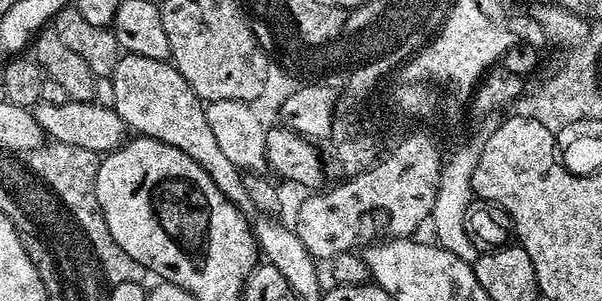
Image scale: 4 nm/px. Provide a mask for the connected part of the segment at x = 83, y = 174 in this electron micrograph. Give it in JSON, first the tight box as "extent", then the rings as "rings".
{"extent":[26,142,119,254],"rings":[[[47,142],[43,147],[36,148],[26,159],[28,168],[34,166],[38,172],[43,172],[43,176],[47,176],[47,180],[51,180],[51,184],[55,184],[55,188],[59,188],[59,196],[63,196],[63,200],[71,204],[75,216],[83,220],[83,228],[91,232],[91,240],[95,240],[95,248],[99,248],[99,254],[119,254],[115,250],[116,246],[113,246],[113,234],[109,234],[109,226],[105,226],[105,218],[101,214],[101,206],[95,193],[100,153],[84,150],[81,146]]]}

